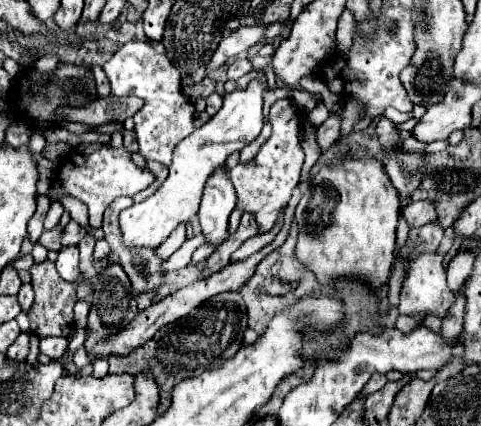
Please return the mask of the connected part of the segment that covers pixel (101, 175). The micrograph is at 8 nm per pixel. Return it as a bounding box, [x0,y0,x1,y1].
[44,145,156,229]

